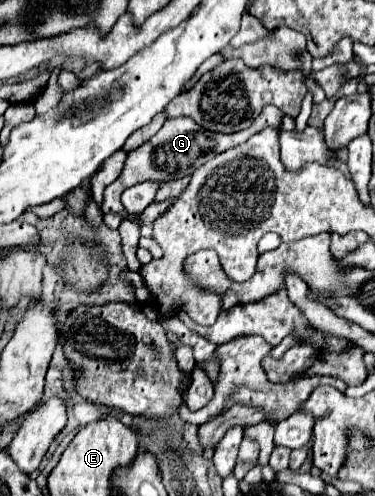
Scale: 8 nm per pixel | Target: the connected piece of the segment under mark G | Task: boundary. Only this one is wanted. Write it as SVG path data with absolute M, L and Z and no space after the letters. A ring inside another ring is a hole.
M267 105L261 115L253 121L251 127L239 131L239 133L231 133L231 135L221 135L221 133L213 133L213 131L205 131L203 127L199 127L195 121L191 121L189 117L177 117L177 119L167 119L165 125L159 129L157 135L153 135L147 143L143 143L139 149L131 151L129 157L127 157L127 163L125 163L125 169L123 173L119 175L117 181L113 181L111 185L105 187L105 193L103 193L103 213L123 213L127 215L127 211L123 209L119 197L121 193L135 185L135 183L141 183L141 181L173 181L173 179L181 179L181 177L187 177L191 175L195 169L199 169L199 165L203 165L205 161L209 161L211 157L227 151L229 147L235 147L235 145L241 145L245 143L249 137L253 137L255 133L259 133L261 129L265 127L273 127L273 129L279 129L281 127L281 121L283 121L283 115L277 107L273 105Z

